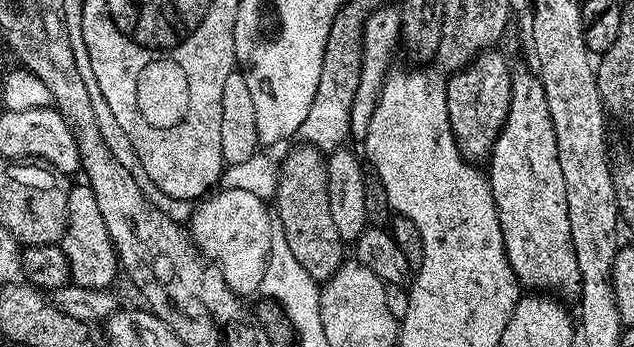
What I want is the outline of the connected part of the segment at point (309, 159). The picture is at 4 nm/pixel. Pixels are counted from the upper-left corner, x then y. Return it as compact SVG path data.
M296 144L285 158L279 159L280 183L276 189L274 205L280 213L278 224L284 230L286 244L298 259L298 264L310 272L317 284L327 278L346 261L346 244L338 236L334 216L330 216L330 192L328 191L328 164L325 155L314 146Z

